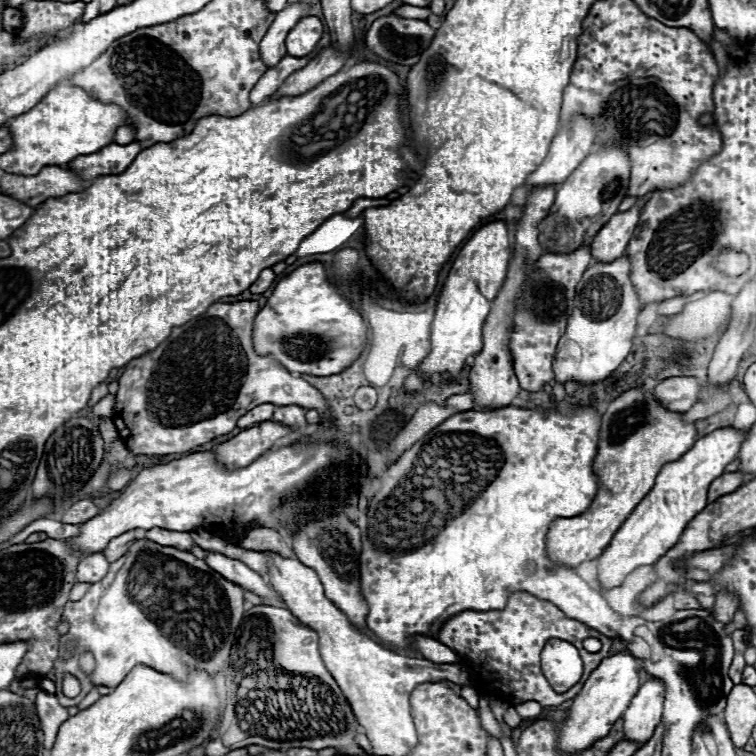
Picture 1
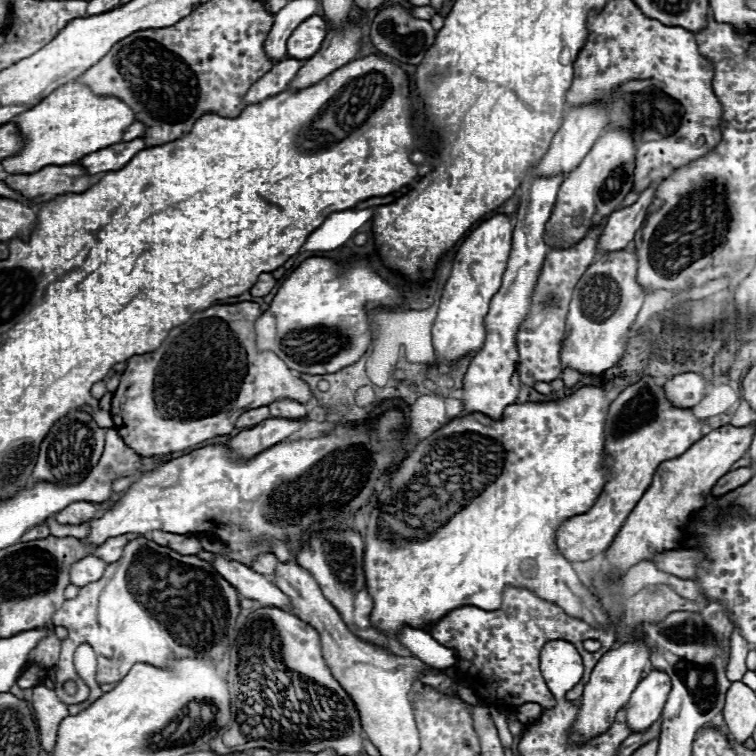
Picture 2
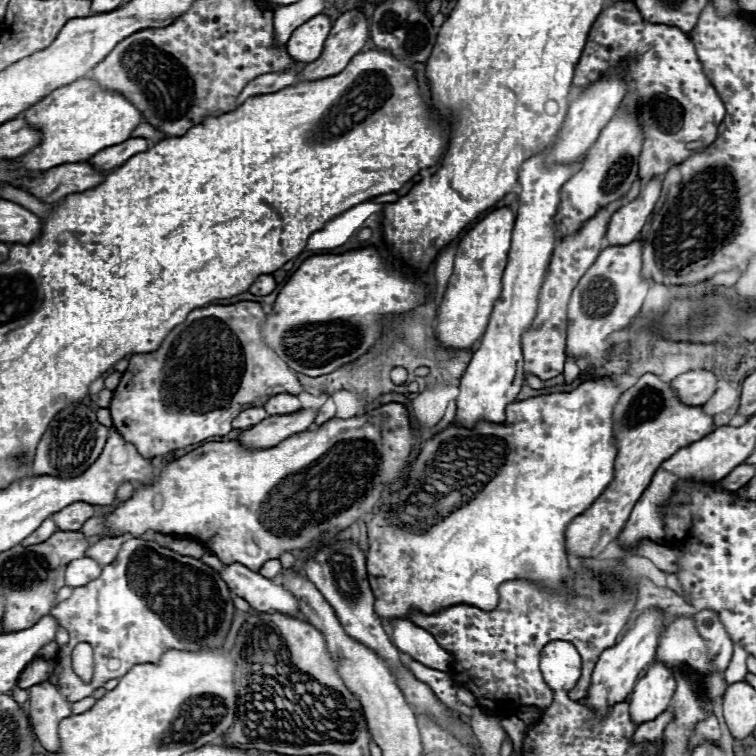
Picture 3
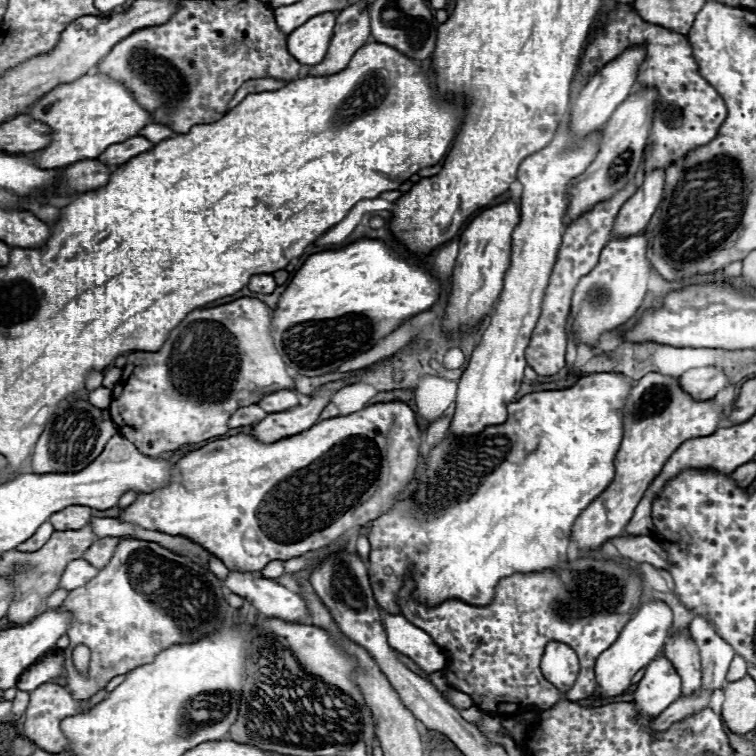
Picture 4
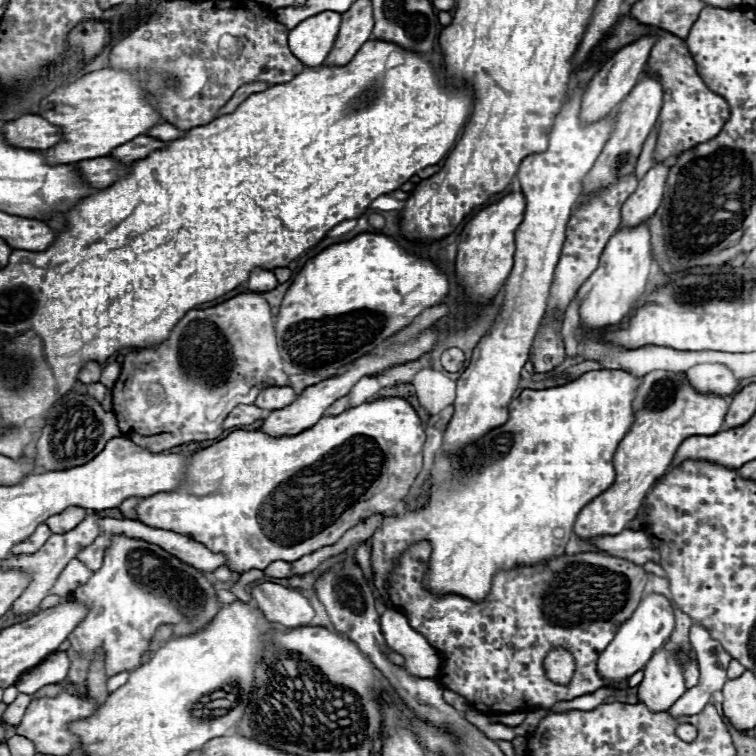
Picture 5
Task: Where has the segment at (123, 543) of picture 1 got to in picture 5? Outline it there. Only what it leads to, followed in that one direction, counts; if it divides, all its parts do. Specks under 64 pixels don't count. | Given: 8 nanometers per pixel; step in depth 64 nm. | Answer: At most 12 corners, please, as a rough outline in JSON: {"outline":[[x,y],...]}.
{"outline":[[100,534],[78,552],[78,560],[90,570],[102,566],[110,536]]}

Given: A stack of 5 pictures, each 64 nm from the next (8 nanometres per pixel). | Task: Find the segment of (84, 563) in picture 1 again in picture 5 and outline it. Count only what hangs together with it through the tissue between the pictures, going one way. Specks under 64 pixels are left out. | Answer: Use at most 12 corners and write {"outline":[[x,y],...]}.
{"outline":[[70,560],[50,594],[68,596],[90,578],[80,560]]}

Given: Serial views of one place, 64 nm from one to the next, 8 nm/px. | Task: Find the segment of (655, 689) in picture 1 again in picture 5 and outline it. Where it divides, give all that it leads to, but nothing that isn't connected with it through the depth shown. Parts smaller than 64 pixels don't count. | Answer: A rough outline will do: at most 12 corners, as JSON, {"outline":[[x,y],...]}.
{"outline":[[662,646],[644,666],[638,698],[662,712],[684,692],[678,650]]}

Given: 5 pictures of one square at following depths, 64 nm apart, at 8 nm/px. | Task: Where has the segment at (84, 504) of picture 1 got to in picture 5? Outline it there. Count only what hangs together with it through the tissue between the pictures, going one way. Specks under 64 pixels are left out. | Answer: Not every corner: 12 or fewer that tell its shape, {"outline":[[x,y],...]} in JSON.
{"outline":[[66,508],[50,516],[52,534],[76,528],[88,514],[86,508]]}

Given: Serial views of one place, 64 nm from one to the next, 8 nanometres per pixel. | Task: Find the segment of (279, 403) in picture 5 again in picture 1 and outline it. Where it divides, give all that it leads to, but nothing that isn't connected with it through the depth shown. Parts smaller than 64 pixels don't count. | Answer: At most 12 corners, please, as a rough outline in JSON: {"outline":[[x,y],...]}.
{"outline":[[276,406],[274,420],[302,428],[306,410],[300,406]]}

